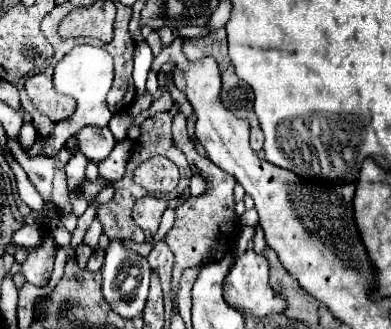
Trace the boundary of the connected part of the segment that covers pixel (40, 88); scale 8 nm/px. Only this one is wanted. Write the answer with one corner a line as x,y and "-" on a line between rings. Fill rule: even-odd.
32,75
32,79
26,81
26,93
30,101
38,107
40,113
50,117
52,121
62,121
68,117
68,113
62,113
62,95
56,93
52,85
52,75
42,77
42,75

